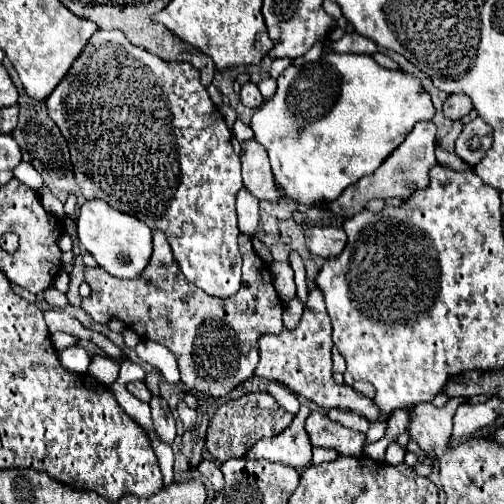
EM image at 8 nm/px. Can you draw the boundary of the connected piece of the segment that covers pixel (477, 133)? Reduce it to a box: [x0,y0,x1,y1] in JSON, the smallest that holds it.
[456,116,492,166]

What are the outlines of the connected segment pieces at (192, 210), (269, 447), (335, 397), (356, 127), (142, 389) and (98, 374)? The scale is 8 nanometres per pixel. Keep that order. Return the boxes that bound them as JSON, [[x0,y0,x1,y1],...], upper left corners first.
[[46,30,242,298],[248,408,312,470],[256,288,378,420],[250,54,434,206],[126,382,152,402],[88,356,118,384]]

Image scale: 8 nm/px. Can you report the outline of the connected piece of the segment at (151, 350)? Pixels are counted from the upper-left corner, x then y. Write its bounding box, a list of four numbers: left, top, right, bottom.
[134,340,180,384]

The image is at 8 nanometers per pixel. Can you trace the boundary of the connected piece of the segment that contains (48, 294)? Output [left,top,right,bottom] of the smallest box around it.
[44,288,68,308]

